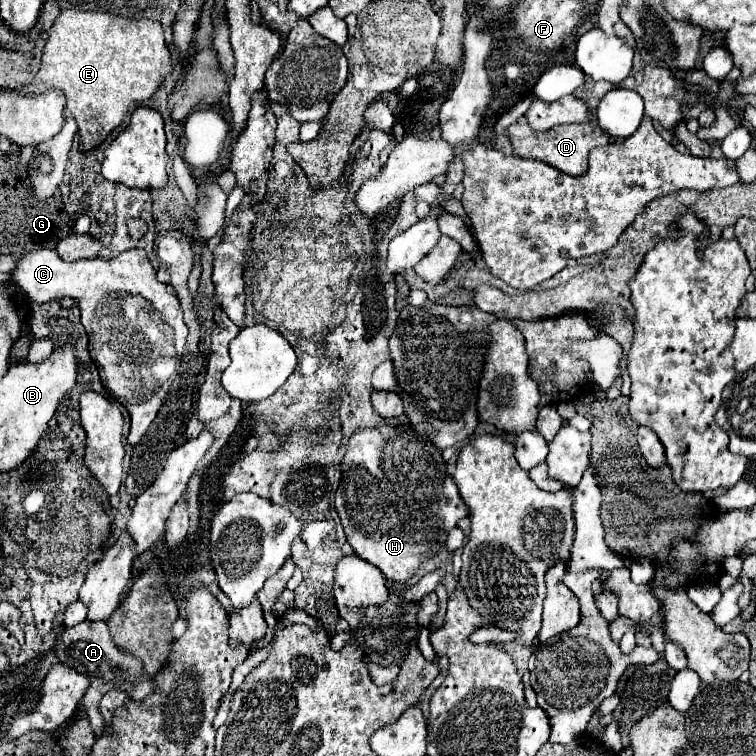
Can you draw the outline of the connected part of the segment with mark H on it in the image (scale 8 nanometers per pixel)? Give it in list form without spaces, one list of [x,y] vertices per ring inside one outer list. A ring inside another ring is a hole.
[[[382,423],[380,427],[368,427],[364,431],[354,431],[348,439],[348,445],[346,445],[346,453],[344,453],[344,459],[340,463],[340,471],[342,471],[342,479],[340,479],[340,485],[338,485],[338,491],[336,491],[336,511],[340,515],[340,521],[342,521],[342,527],[344,527],[344,533],[348,537],[348,543],[352,545],[354,553],[360,555],[362,559],[366,559],[368,563],[376,565],[386,579],[390,581],[396,581],[396,583],[406,583],[408,579],[414,577],[414,573],[418,571],[420,563],[428,557],[428,555],[434,555],[438,551],[444,549],[444,541],[442,537],[446,535],[438,535],[438,533],[450,533],[456,523],[468,515],[468,509],[462,501],[462,497],[458,495],[458,489],[456,489],[456,483],[452,481],[452,477],[448,477],[448,471],[446,471],[446,463],[442,459],[442,453],[438,451],[436,445],[432,445],[430,441],[424,441],[416,429],[410,425],[390,425],[390,423]]]

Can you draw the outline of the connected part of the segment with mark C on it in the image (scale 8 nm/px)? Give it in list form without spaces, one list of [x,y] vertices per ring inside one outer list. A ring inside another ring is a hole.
[[[38,249],[26,253],[16,269],[10,273],[10,279],[28,295],[34,303],[48,303],[60,297],[72,297],[82,303],[82,315],[92,315],[92,307],[108,295],[108,291],[128,291],[128,295],[144,295],[156,311],[160,311],[160,319],[172,327],[172,335],[176,335],[176,355],[182,355],[188,327],[182,321],[182,309],[174,291],[156,279],[156,271],[152,269],[144,249],[128,249],[110,261],[102,259],[80,259],[80,261],[62,261],[54,249]]]

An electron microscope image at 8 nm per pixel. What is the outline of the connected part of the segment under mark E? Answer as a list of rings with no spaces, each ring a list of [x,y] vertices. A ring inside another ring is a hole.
[[[60,11],[58,19],[50,29],[50,37],[44,45],[42,65],[36,73],[30,91],[44,93],[48,89],[62,89],[66,93],[68,111],[78,121],[80,131],[80,147],[82,151],[96,149],[114,127],[124,121],[132,103],[148,101],[162,81],[174,71],[174,61],[170,57],[170,49],[164,41],[164,31],[160,21],[156,19],[124,19],[104,11]]]

